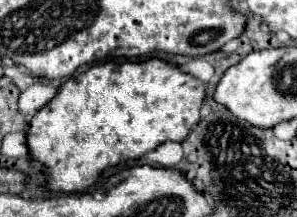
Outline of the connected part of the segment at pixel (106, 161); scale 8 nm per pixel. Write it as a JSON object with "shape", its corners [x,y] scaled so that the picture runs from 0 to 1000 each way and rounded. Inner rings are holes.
{"shape":[[[535,267],[488,286],[354,286],[320,295],[279,341],[232,359],[192,442],[145,488],[98,571],[91,664],[118,737],[145,747],[172,876],[259,885],[320,848],[327,811],[407,737],[455,737],[522,691],[535,664],[582,645],[616,654],[650,571],[677,553],[677,479],[690,461],[690,378],[616,332],[603,304]]]}

